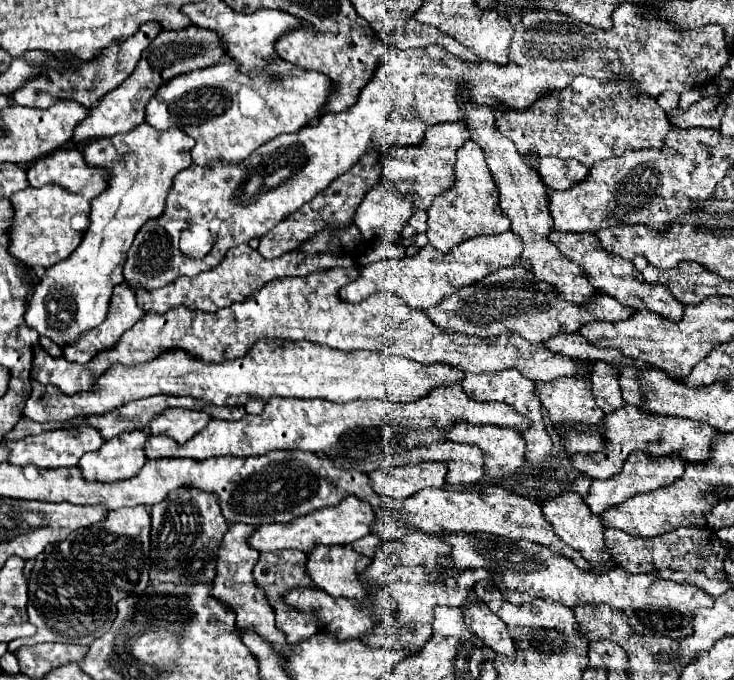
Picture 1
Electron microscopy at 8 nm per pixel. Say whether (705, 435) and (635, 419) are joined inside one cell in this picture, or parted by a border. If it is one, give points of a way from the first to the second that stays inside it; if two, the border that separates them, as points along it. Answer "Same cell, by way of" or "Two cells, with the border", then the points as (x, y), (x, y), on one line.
Same cell, by way of (668, 422)

